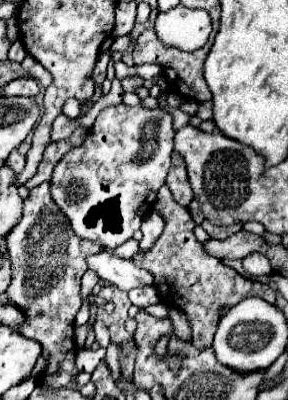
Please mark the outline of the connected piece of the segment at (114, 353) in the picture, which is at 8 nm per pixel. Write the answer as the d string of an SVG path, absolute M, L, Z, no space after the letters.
M112 343L112 345L108 347L108 353L106 353L106 363L108 363L114 379L120 379L120 377L122 377L122 369L120 369L118 359L120 359L120 345L114 345L114 343Z

